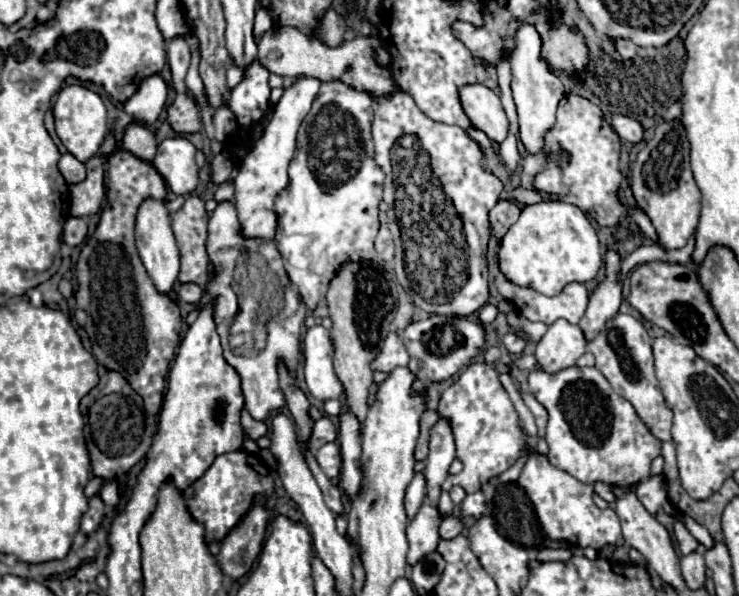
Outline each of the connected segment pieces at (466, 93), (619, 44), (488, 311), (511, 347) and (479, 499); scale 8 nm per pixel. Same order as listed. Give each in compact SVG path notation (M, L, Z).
M483 84L463 86L459 96L471 124L483 130L489 136L489 140L501 144L507 138L509 120L505 116L499 96Z
M615 40L613 44L615 44L617 52L619 52L625 60L633 60L633 58L637 56L637 50L639 50L639 48L637 48L633 42L629 42L629 40Z
M483 304L483 306L479 308L477 316L479 316L479 320L481 320L483 324L489 324L489 322L495 320L495 316L497 316L497 308L495 308L493 304Z
M505 334L503 336L503 344L505 344L505 348L511 352L511 354L521 354L523 350L525 350L525 346L527 346L527 342L525 342L525 338L521 338L519 334Z
M479 490L479 492L467 494L467 498L461 504L461 514L463 516L475 516L475 518L479 518L479 516L483 516L485 508L487 508L485 496L483 496L483 490Z

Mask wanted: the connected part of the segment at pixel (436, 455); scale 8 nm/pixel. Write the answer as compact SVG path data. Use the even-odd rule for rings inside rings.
M439 420L431 430L429 442L429 458L427 468L423 470L427 498L431 506L437 506L441 484L449 476L449 466L455 460L455 442L451 440L451 428L447 428L447 420Z

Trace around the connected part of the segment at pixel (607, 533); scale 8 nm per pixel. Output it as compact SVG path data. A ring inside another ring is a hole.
M529 454L529 460L519 476L519 484L525 488L529 500L535 506L537 518L551 540L565 540L573 546L581 546L581 548L591 546L595 550L601 550L607 544L615 544L615 546L625 544L615 510L597 508L593 504L593 486L583 484L575 480L571 474L551 466L545 456Z

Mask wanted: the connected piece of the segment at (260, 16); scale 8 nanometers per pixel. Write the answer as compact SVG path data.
M257 8L255 10L255 20L253 20L253 38L255 38L255 42L259 42L263 32L267 32L271 26L273 26L273 22L271 22L269 12L265 8Z

